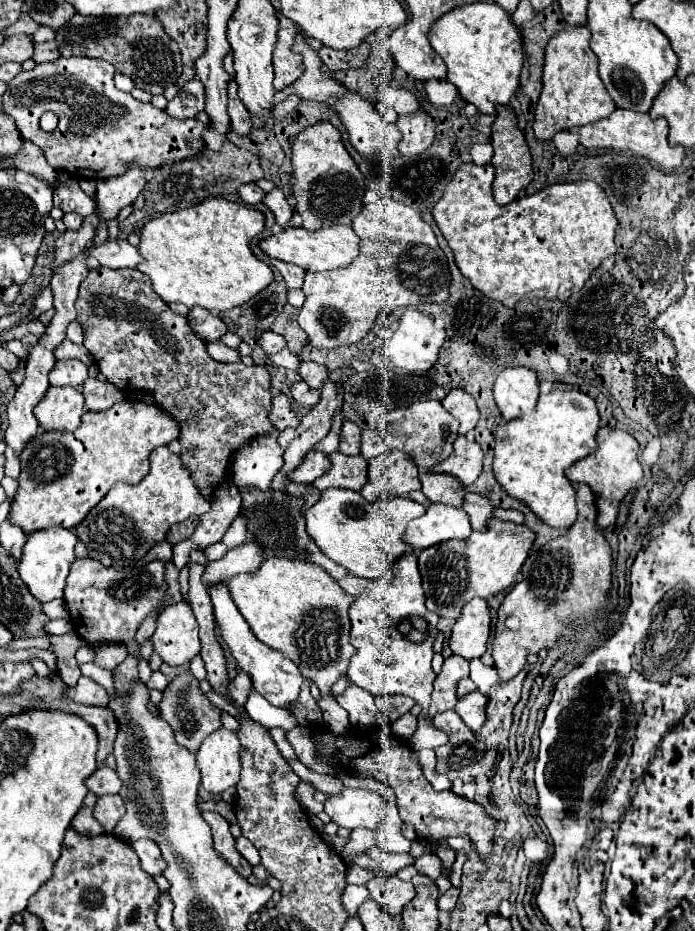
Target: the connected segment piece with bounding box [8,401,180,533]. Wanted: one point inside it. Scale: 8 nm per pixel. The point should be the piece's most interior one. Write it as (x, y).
(64, 475)

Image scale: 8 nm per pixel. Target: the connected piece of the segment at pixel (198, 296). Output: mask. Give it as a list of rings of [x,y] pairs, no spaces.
[[[222,197],[206,199],[200,205],[152,219],[142,227],[138,251],[144,257],[144,261],[138,265],[138,271],[150,277],[152,289],[162,297],[164,303],[182,303],[188,309],[204,307],[208,311],[230,311],[250,301],[254,295],[258,295],[274,281],[272,269],[266,263],[262,263],[252,251],[252,239],[262,229],[264,215],[260,211]]]

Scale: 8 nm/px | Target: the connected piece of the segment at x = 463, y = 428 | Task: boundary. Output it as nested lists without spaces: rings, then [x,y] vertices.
[[[452,389],[442,401],[442,405],[448,413],[452,413],[460,421],[460,435],[466,435],[470,429],[476,427],[480,419],[478,405],[474,397],[468,395],[464,389]]]

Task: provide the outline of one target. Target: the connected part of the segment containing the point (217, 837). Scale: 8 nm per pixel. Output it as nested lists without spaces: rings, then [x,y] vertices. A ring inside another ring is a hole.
[[[204,811],[202,817],[206,819],[206,823],[212,829],[212,837],[214,837],[214,849],[242,875],[248,877],[252,873],[250,863],[236,851],[236,839],[232,837],[230,829],[228,829],[228,821],[212,811]]]

